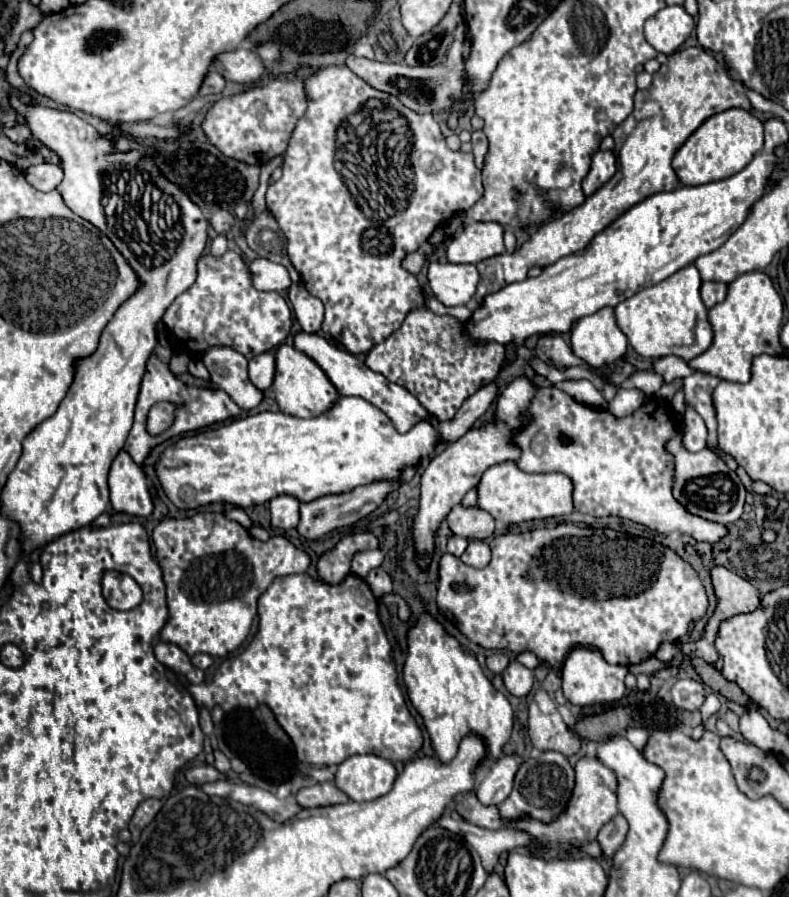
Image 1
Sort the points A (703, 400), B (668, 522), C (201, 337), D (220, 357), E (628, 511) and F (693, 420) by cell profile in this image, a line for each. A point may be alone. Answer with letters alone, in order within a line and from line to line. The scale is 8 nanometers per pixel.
A
B E
C
D
F

